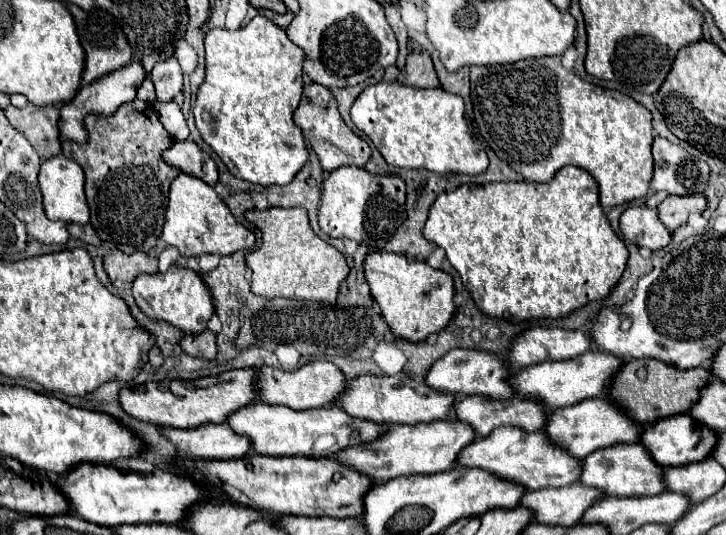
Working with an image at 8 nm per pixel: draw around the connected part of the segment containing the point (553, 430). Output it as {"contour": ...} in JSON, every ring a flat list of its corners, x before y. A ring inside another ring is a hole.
{"contour":[[591,398,591,400,583,400,569,408,553,410,547,416,543,434,549,438,551,444,563,446,563,450,567,450,573,458,579,460,579,458,585,458,587,454,591,454,593,450,599,450,599,448,605,448,605,446,611,446,617,442,629,442,629,444,639,442,641,426,633,424,607,398]]}

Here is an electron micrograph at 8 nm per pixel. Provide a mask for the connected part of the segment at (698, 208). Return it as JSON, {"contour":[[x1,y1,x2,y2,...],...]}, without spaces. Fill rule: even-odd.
{"contour":[[695,194,695,196,667,196,659,206,657,206,657,214,659,220,665,224,665,228,669,232,673,232,675,228,683,226,687,222,687,216,691,212,703,212,707,206,707,200,703,194]]}

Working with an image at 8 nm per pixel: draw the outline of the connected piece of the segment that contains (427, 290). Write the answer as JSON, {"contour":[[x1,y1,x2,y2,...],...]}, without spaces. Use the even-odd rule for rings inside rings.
{"contour":[[373,252,363,262,365,278,371,288,371,296,381,308,381,316,389,324,391,332,397,338,421,342,427,336,441,332,453,316,453,278,437,268,431,268,427,262,409,260,403,254]]}

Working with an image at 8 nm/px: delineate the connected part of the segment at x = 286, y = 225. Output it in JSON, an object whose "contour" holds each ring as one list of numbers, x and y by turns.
{"contour":[[267,208,263,212,249,210,245,220,255,224,263,234,261,248,247,252,245,262,253,272,251,292,263,298,291,298,291,300,317,300,333,304,339,284,347,278,349,266,345,256,331,244,321,240,309,226,303,208]]}

